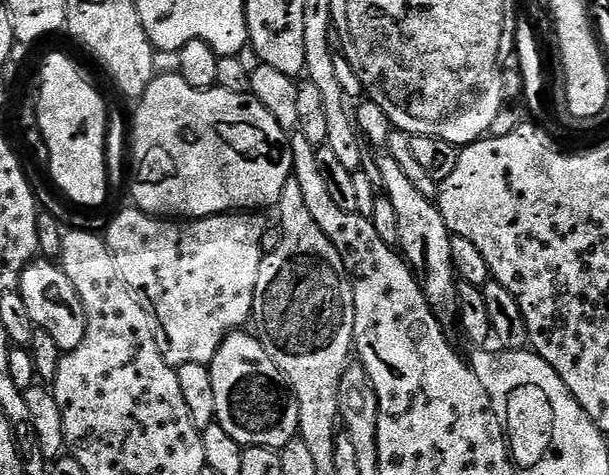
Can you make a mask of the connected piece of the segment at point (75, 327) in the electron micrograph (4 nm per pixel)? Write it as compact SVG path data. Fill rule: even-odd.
M36 259L25 267L19 280L17 292L25 299L25 307L29 317L33 319L36 330L47 332L47 337L59 348L60 354L71 353L81 347L81 339L85 339L87 316L81 303L81 295L77 295L77 287L65 275L65 271L54 260Z

